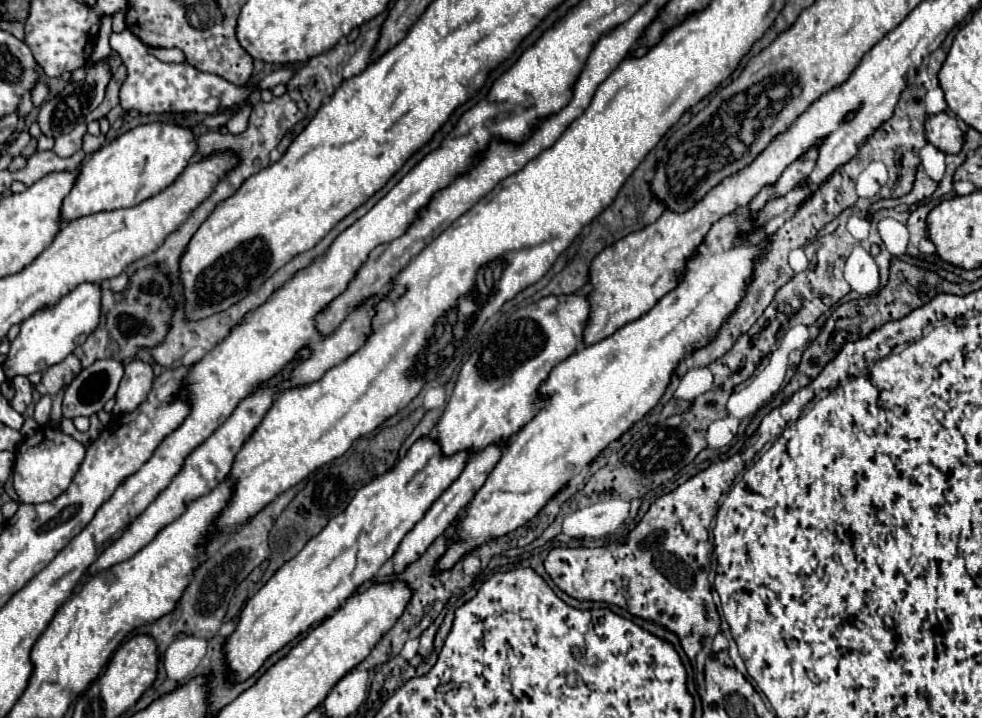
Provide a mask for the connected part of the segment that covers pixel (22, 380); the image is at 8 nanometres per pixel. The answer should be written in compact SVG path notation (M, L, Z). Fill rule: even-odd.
M16 376L12 379L15 395L12 399L12 407L23 414L32 402L33 386L25 376Z

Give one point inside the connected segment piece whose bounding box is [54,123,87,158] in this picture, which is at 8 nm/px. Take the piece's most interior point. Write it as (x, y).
(67, 144)

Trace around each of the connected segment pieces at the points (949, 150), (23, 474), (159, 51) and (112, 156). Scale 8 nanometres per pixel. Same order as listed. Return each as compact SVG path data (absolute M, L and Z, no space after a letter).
M946 112L928 116L926 140L944 154L958 154L964 144L964 134L958 128L958 120Z
M42 426L34 436L24 438L16 448L14 464L14 490L24 504L40 504L58 498L74 480L80 462L84 460L84 446L60 428Z
M150 48L150 52L162 62L182 62L184 60L184 54L172 48Z
M150 122L128 130L84 160L70 194L64 198L60 212L62 222L72 222L96 212L138 206L140 202L166 190L182 174L194 152L196 140L188 128Z

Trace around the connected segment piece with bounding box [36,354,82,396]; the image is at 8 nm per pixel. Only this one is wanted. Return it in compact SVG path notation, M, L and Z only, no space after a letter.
M70 354L64 362L56 364L56 366L50 366L48 370L42 372L42 382L36 386L36 390L44 396L44 394L50 394L50 396L56 396L64 386L68 386L78 374L82 372L82 364L80 360Z

